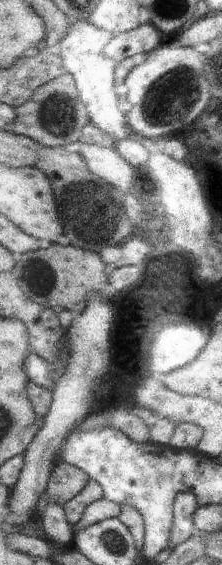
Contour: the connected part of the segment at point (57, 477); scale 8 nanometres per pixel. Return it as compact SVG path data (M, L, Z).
M65 461L54 466L48 478L46 492L48 492L48 503L56 503L62 507L74 498L91 478L84 471Z

